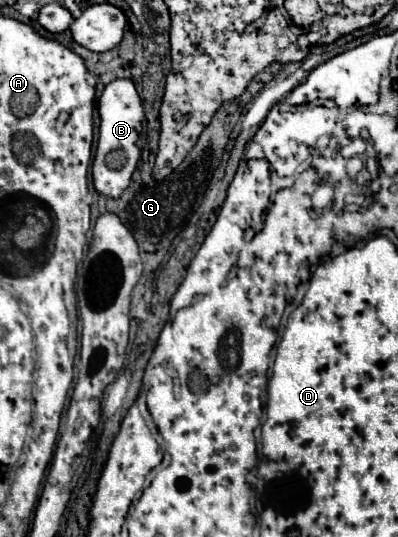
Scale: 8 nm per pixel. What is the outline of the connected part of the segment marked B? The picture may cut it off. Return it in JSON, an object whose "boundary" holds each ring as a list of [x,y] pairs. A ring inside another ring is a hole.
{"boundary":[[[132,79],[110,81],[98,99],[98,111],[100,111],[100,137],[94,163],[91,165],[92,181],[98,193],[118,197],[130,183],[130,177],[138,165],[140,151],[146,139],[144,107]]]}

